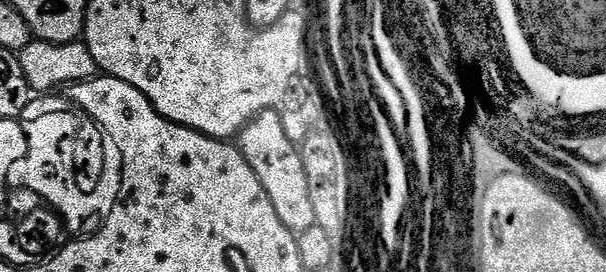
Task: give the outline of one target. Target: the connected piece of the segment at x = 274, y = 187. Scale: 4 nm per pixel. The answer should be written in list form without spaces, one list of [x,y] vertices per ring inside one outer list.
[[[260,113],[242,129],[236,146],[242,151],[242,157],[248,162],[248,166],[252,166],[256,178],[260,178],[260,186],[264,186],[268,198],[272,198],[272,206],[276,206],[280,222],[284,222],[284,226],[288,226],[288,230],[295,234],[314,226],[316,210],[312,210],[306,162],[299,145],[292,138],[288,138],[288,130],[284,130],[284,122],[280,122],[277,114]]]

